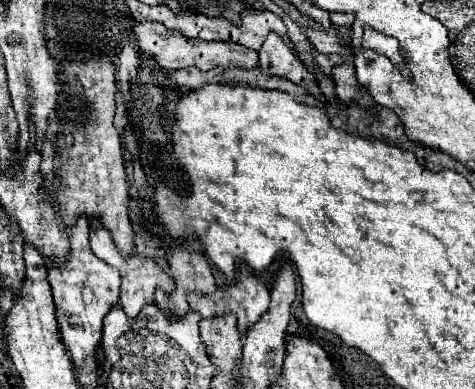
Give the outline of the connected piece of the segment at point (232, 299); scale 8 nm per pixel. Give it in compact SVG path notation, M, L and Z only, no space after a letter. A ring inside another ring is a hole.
M242 265L240 271L238 271L238 281L236 283L228 283L226 287L218 289L214 295L196 295L192 293L188 297L188 303L190 307L204 319L208 317L218 317L218 315L236 315L236 321L238 321L238 331L240 335L244 337L244 333L248 331L250 325L254 325L262 313L268 309L268 303L270 303L270 293L266 289L266 285L262 281L258 281L258 277L254 277L254 273L250 271L248 265Z

